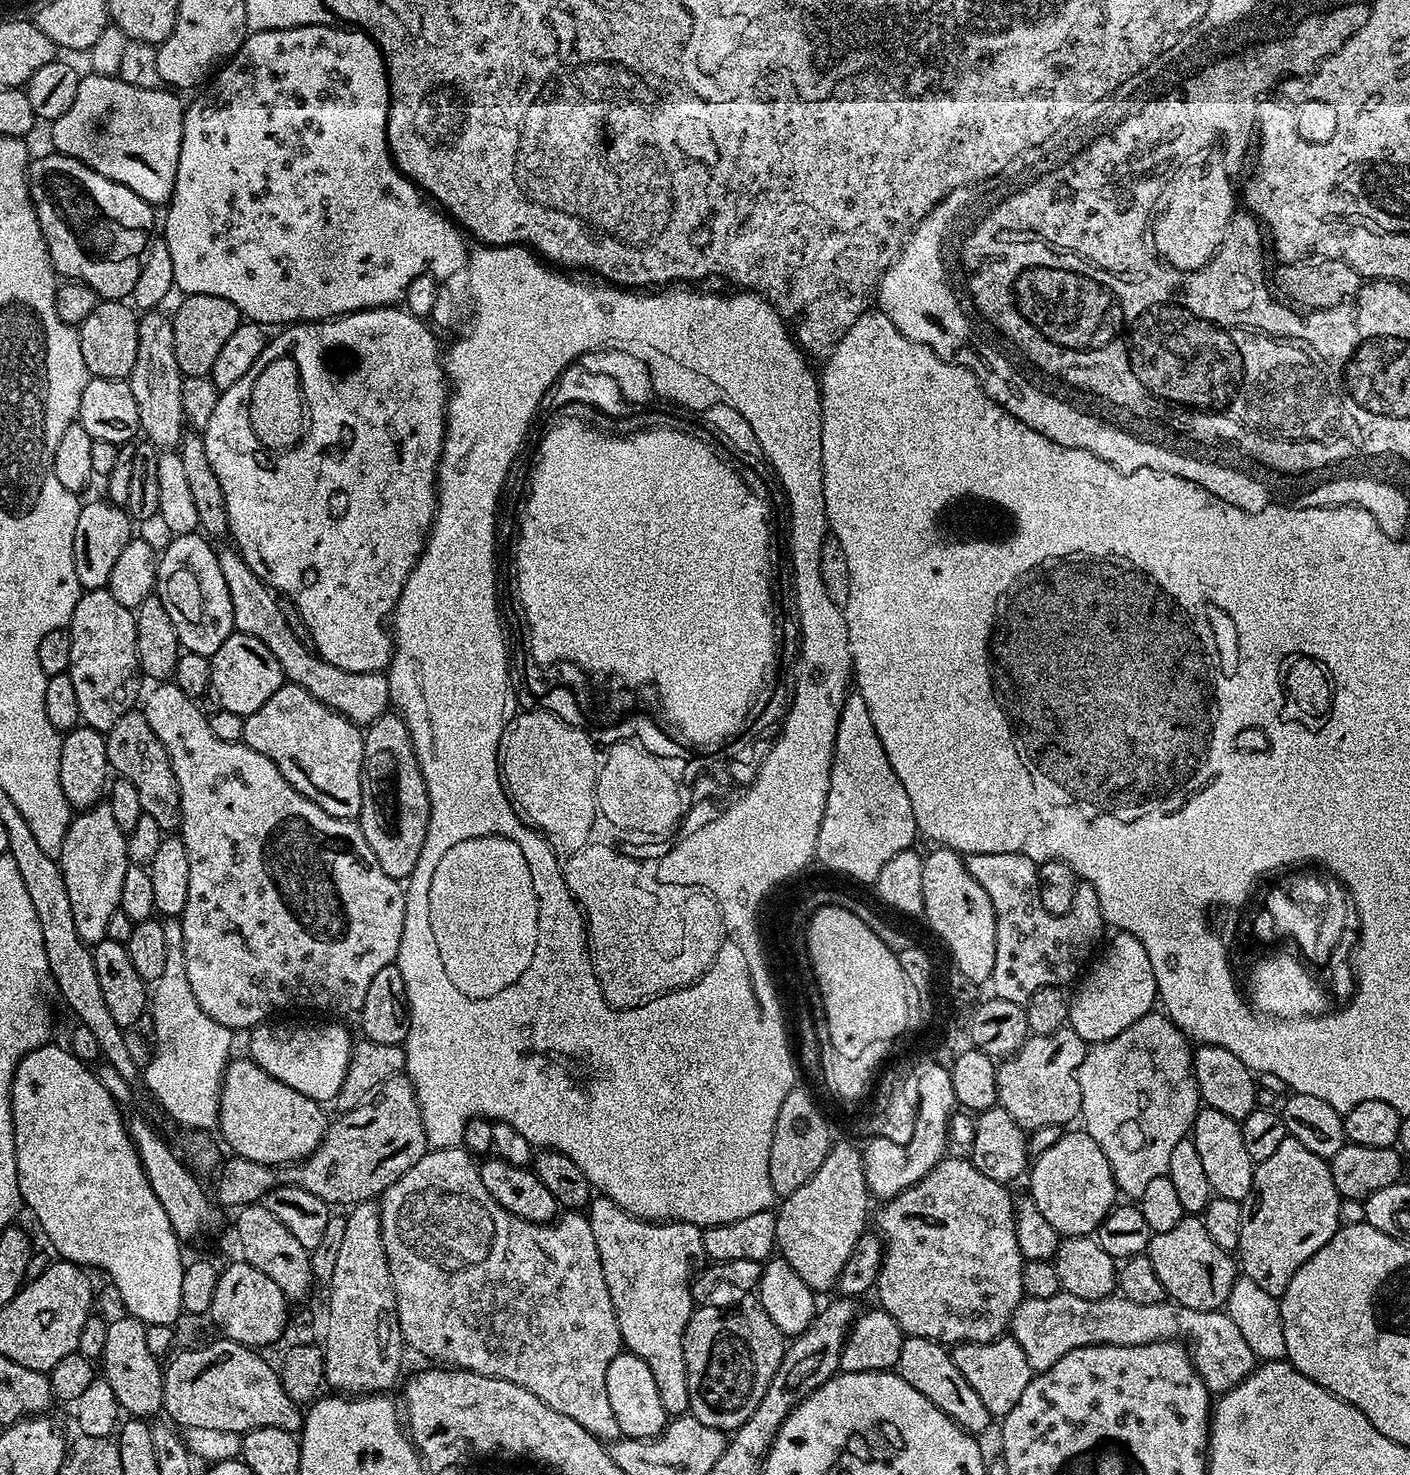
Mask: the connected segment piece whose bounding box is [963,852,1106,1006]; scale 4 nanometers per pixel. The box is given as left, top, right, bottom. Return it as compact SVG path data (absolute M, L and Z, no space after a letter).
M967 853L963 857L966 870L982 886L990 898L990 906L994 910L996 925L994 926L994 966L990 977L991 995L998 999L1025 1005L1032 995L1042 987L1067 986L1072 979L1081 975L1080 967L1089 963L1088 955L1096 943L1101 943L1100 935L1106 931L1102 906L1098 902L1098 894L1094 886L1083 882L1077 883L1074 900L1064 914L1050 914L1042 906L1039 898L1039 874L1037 861L1026 858L1022 854L974 854Z

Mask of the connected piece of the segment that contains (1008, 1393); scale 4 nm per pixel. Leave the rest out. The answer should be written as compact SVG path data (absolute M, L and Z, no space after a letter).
M1005 1334L989 1344L957 1344L951 1349L952 1361L958 1370L962 1370L962 1378L970 1382L974 1394L982 1398L982 1406L994 1418L1003 1418L1018 1406L1018 1398L1026 1391L1026 1386L1034 1375L1022 1346L1011 1334Z

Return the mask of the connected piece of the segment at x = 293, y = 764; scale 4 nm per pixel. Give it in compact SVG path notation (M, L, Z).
M285 682L281 688L274 690L274 694L270 694L264 705L254 710L254 714L244 717L243 743L258 750L258 754L266 754L266 758L282 770L282 778L286 778L298 794L322 806L326 814L343 820L359 817L364 785L364 732L330 706L318 702L318 698L311 696L302 686Z

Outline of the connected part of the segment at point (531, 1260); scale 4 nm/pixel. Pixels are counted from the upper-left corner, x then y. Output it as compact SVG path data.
M460 1146L434 1148L425 1152L421 1160L414 1162L414 1166L410 1166L410 1170L406 1170L402 1178L398 1178L398 1182L391 1184L384 1195L379 1197L378 1207L384 1253L396 1291L398 1322L404 1335L404 1343L411 1351L413 1348L424 1356L433 1356L436 1359L433 1361L443 1362L460 1370L514 1382L530 1390L530 1394L534 1394L542 1402L546 1402L546 1406L558 1410L558 1414L574 1418L578 1426L585 1428L597 1440L615 1442L621 1439L620 1427L614 1418L614 1409L610 1407L610 1398L606 1394L606 1370L610 1370L610 1362L614 1362L614 1358L622 1350L622 1341L618 1318L614 1314L614 1302L610 1302L610 1290L606 1290L606 1274L602 1274L602 1258L598 1258L598 1245L594 1242L587 1215L568 1210L557 1215L550 1224L531 1224L502 1210L502 1206L494 1202L490 1190L486 1190L472 1153Z

